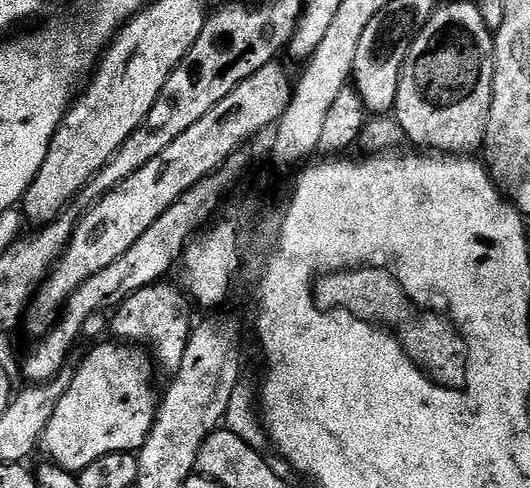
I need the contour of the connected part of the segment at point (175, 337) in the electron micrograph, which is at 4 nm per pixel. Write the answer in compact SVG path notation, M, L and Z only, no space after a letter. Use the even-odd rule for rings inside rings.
M158 282L147 286L132 294L123 301L112 313L113 332L118 341L130 346L144 346L151 353L151 359L158 369L166 372L169 378L177 375L179 366L183 366L183 354L187 350L191 323L189 324L189 304L186 293L180 287L177 288L170 282Z

